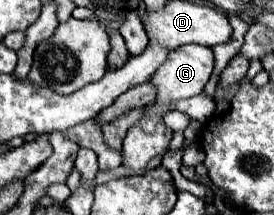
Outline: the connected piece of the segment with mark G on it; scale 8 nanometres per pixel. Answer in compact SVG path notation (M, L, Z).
M182 45L182 47L174 49L174 55L170 55L170 59L166 59L166 63L152 77L154 83L158 83L158 103L154 103L148 109L148 113L140 121L142 127L146 131L154 131L154 123L162 121L164 113L168 111L166 105L172 99L186 99L186 97L192 97L192 95L202 93L206 81L210 79L212 67L214 67L214 55L212 55L212 49L210 47L204 47L204 45Z

